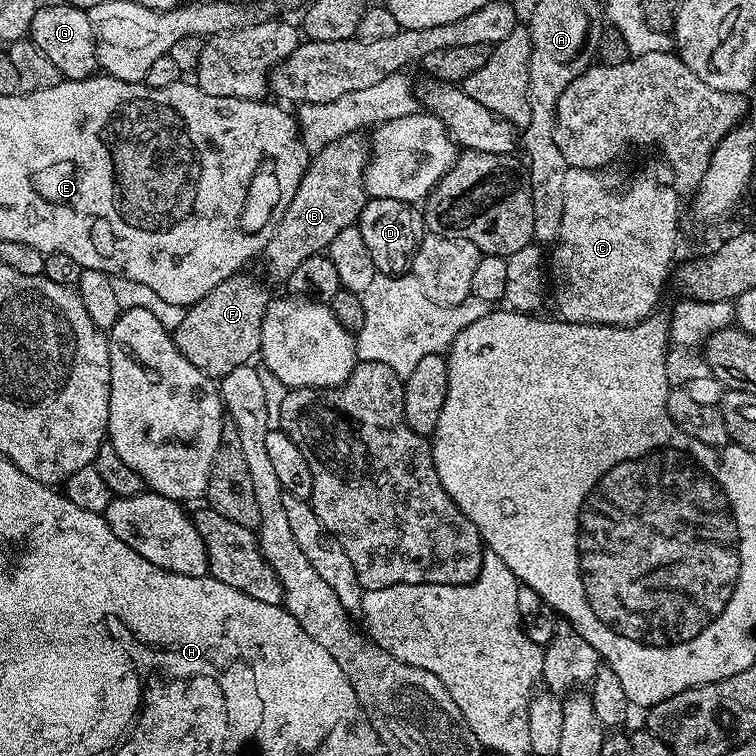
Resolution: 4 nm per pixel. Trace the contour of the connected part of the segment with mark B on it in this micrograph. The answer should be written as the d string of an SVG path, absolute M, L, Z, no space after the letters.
M353 134L330 142L309 159L302 182L290 206L276 221L272 236L264 246L262 260L268 263L272 276L280 282L287 281L298 266L311 256L321 255L334 242L342 230L353 227L359 221L366 202L370 199L364 191L366 167L366 140L363 135Z

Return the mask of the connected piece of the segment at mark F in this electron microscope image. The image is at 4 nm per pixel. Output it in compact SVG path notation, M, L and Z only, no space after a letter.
M237 274L226 278L197 304L188 305L182 322L174 329L178 350L202 374L219 378L249 363L260 351L262 318L268 309L270 293L252 276Z

